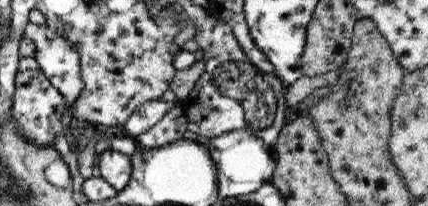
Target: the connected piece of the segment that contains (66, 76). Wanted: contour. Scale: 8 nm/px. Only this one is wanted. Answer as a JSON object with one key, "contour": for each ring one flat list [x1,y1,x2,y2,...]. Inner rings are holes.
{"contour":[[27,24,23,30,25,37,28,37,35,44,35,61,39,64,43,75,51,82,51,85,59,90,64,97,64,104,69,111,70,116,73,115,74,103,79,99,83,91,83,80,81,79,81,60,80,53,72,46,72,43,62,35,51,31,49,27,41,27,41,25]]}

